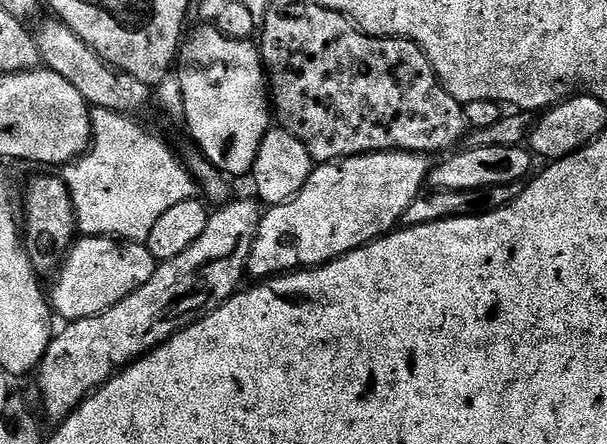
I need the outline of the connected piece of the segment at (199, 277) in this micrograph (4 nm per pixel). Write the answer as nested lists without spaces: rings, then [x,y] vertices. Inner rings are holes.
[[[233,198],[227,204],[219,205],[209,215],[202,238],[186,246],[186,250],[182,250],[182,254],[178,254],[173,260],[157,263],[154,278],[150,278],[146,286],[122,298],[118,306],[110,306],[110,310],[94,314],[94,318],[82,318],[65,323],[64,329],[61,332],[59,329],[53,335],[38,369],[40,396],[44,399],[43,411],[46,416],[48,411],[48,416],[53,422],[65,420],[84,399],[101,388],[111,376],[136,363],[141,356],[145,356],[160,344],[166,343],[176,332],[188,328],[191,324],[197,324],[202,317],[209,316],[215,308],[222,306],[231,296],[236,295],[241,287],[240,279],[245,279],[248,271],[250,250],[254,246],[254,238],[258,234],[262,215],[261,205],[255,199],[252,200]]]

